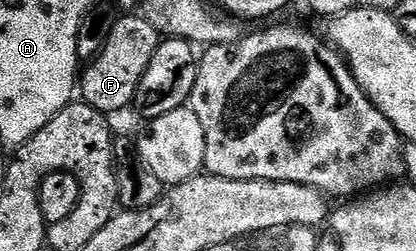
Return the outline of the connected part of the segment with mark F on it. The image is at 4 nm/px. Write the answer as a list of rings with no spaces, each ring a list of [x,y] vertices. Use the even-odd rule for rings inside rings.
[[[142,16],[117,17],[100,55],[83,67],[82,77],[78,82],[83,101],[105,116],[113,116],[112,114],[119,110],[131,107],[136,101],[138,83],[142,80],[146,68],[150,68],[150,60],[161,41],[162,35],[156,31],[154,24],[150,24]]]

